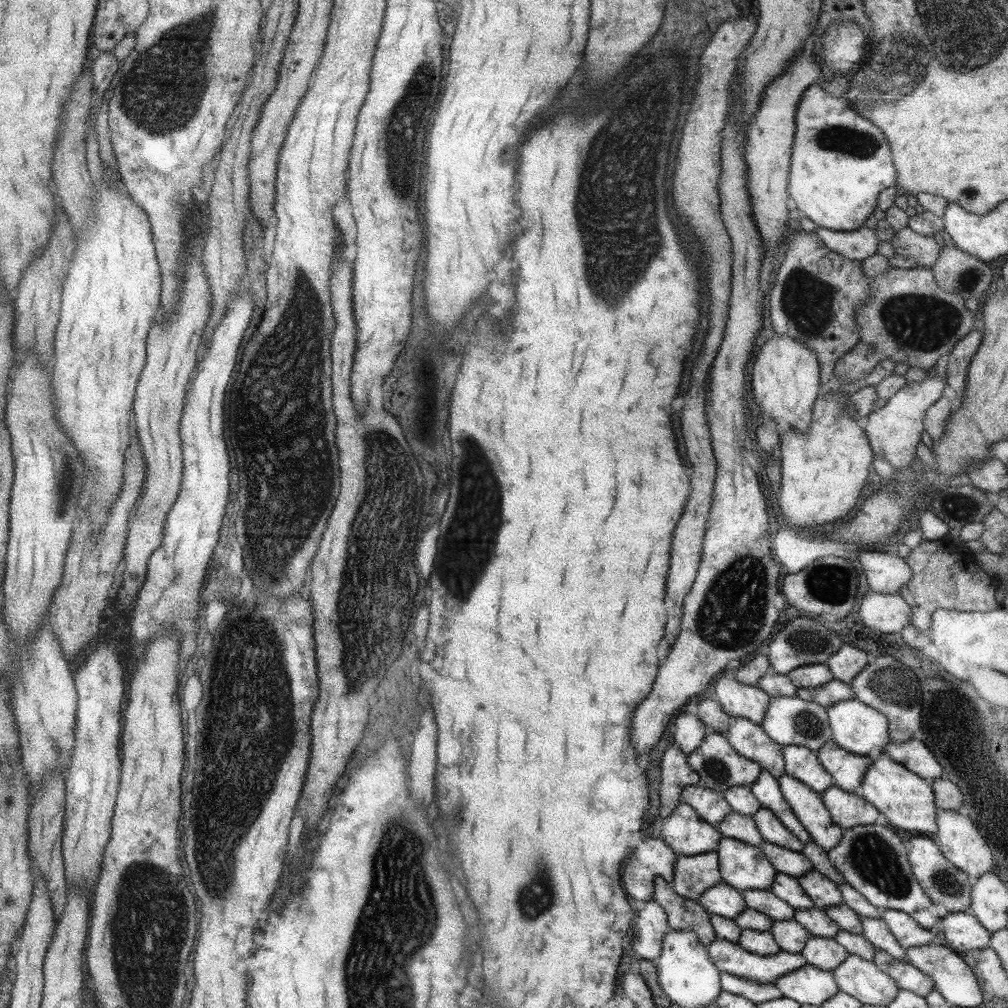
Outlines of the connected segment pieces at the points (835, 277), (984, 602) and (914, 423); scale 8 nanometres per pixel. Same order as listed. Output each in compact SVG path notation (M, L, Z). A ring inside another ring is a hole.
M789 230L785 241L785 256L769 292L769 320L775 335L788 336L813 352L820 376L818 398L828 392L851 394L891 375L895 364L890 360L878 362L865 378L855 382L839 380L832 371L833 363L859 342L855 309L862 307L871 280L862 273L859 260L849 260L829 250L814 231Z
M949 538L937 540L921 539L916 547L910 548L908 555L903 558L909 565L911 576L902 584L897 593L910 608L909 625L914 626L919 632L927 633L931 620L931 613L936 608L948 608L959 612L989 612L997 609L993 594L998 588L998 579L986 573L978 567L978 564L971 558L970 553L961 546L955 546Z
M939 375L929 376L923 382L905 384L859 421L874 458L883 457L894 470L907 468L915 461L915 449L924 430L925 411L941 396L945 384L946 379Z

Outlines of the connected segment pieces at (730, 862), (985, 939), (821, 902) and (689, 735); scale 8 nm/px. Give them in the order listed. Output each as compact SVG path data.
M721 837L716 850L718 871L722 882L738 891L768 889L776 870L765 858L760 847L745 844L734 838Z
M964 912L944 913L939 921L943 931L946 945L958 954L977 948L979 950L988 946L990 932L985 930L977 919Z
M815 869L797 876L796 879L816 909L823 911L828 906L842 902L837 885Z
M683 712L675 716L672 723L675 725L673 742L683 754L688 755L703 742L707 729L697 716Z

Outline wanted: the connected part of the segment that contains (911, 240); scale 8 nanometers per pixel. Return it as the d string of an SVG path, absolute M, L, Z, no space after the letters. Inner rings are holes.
M907 227L894 231L894 233L895 235L888 243L896 257L910 258L923 268L930 269L934 266L940 252L935 238L916 234Z

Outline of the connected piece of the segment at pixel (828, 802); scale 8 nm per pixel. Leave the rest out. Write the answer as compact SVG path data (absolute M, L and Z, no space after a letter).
M837 785L830 786L820 793L825 809L829 811L833 822L842 829L856 825L874 824L878 810L862 797L845 792Z

